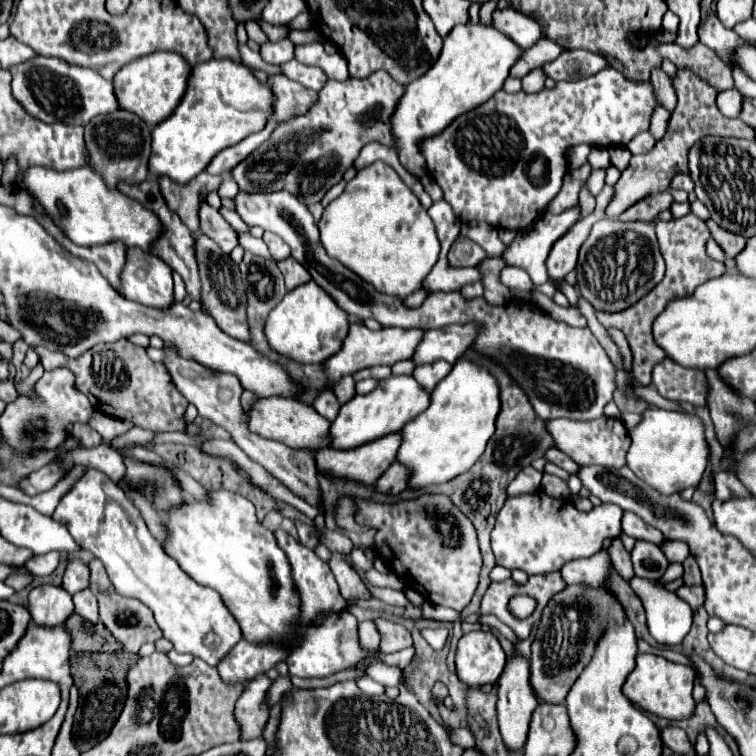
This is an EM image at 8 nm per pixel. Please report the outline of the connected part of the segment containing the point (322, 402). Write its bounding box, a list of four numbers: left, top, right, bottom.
[314,389,340,421]

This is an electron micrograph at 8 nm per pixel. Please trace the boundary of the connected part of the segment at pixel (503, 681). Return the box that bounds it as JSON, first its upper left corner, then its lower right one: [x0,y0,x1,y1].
[496,645,538,751]

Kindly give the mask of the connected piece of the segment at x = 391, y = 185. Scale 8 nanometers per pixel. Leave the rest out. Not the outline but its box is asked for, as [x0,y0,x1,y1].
[318,161,440,299]

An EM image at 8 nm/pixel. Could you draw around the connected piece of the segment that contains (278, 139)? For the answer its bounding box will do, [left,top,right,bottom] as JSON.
[230,71,404,203]

